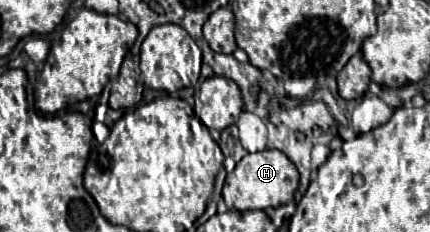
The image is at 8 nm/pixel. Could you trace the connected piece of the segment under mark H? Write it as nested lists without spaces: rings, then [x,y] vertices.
[[[266,149],[258,153],[248,153],[236,165],[232,173],[228,173],[222,189],[223,200],[228,209],[248,211],[248,209],[266,209],[280,207],[294,199],[294,191],[298,189],[298,171],[294,163],[278,149]]]

